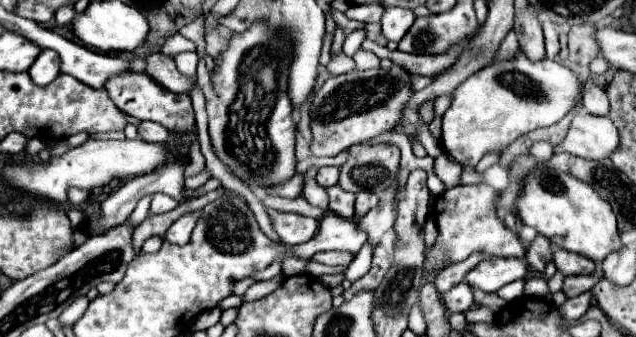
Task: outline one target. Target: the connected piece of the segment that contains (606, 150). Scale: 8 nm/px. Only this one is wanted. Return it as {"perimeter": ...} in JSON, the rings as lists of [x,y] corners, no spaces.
{"perimeter":[[[577,112],[563,144],[555,146],[557,152],[569,152],[589,160],[601,160],[611,156],[619,144],[617,128],[607,116],[589,116],[587,112]]]}

